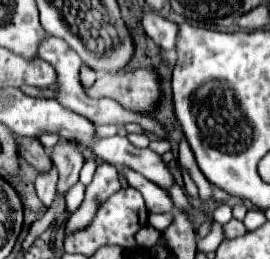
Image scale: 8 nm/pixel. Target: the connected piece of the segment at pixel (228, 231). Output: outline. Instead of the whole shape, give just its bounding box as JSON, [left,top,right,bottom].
[223,220,247,240]

